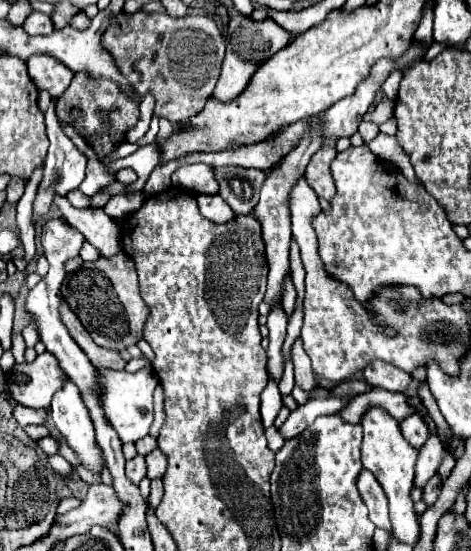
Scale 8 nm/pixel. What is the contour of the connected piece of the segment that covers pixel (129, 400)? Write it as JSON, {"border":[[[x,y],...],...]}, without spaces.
{"border":[[[150,367],[140,369],[136,373],[114,371],[114,369],[98,369],[100,377],[100,407],[104,411],[104,419],[118,433],[122,443],[138,441],[150,433],[150,425],[154,421],[154,405],[152,391],[158,385],[154,371]]]}

